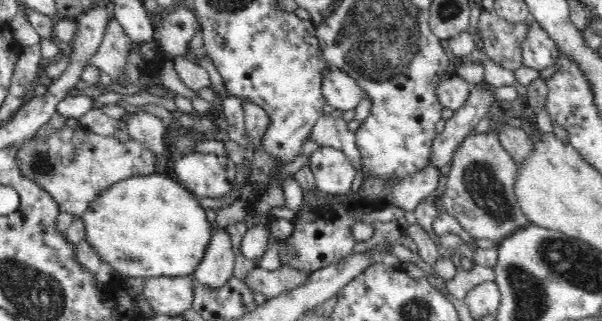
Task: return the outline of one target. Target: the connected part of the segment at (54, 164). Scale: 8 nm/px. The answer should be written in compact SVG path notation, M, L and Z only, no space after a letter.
M65 125L63 129L55 130L51 135L44 138L34 136L24 139L18 149L18 167L21 175L32 179L40 185L53 199L59 204L61 211L72 213L76 218L81 217L82 213L89 207L89 204L100 195L104 189L111 187L118 181L123 181L135 176L147 176L155 173L156 157L145 144L129 138L121 141L113 135L102 136L88 131L85 126L73 129Z

